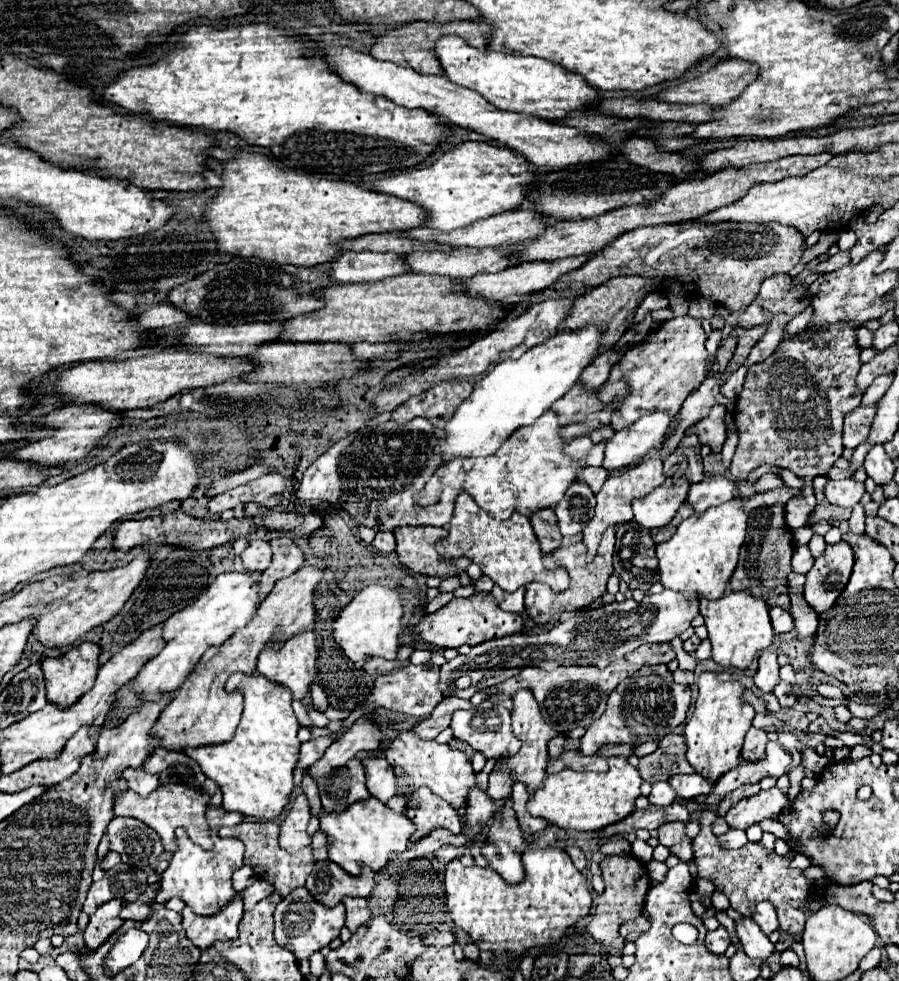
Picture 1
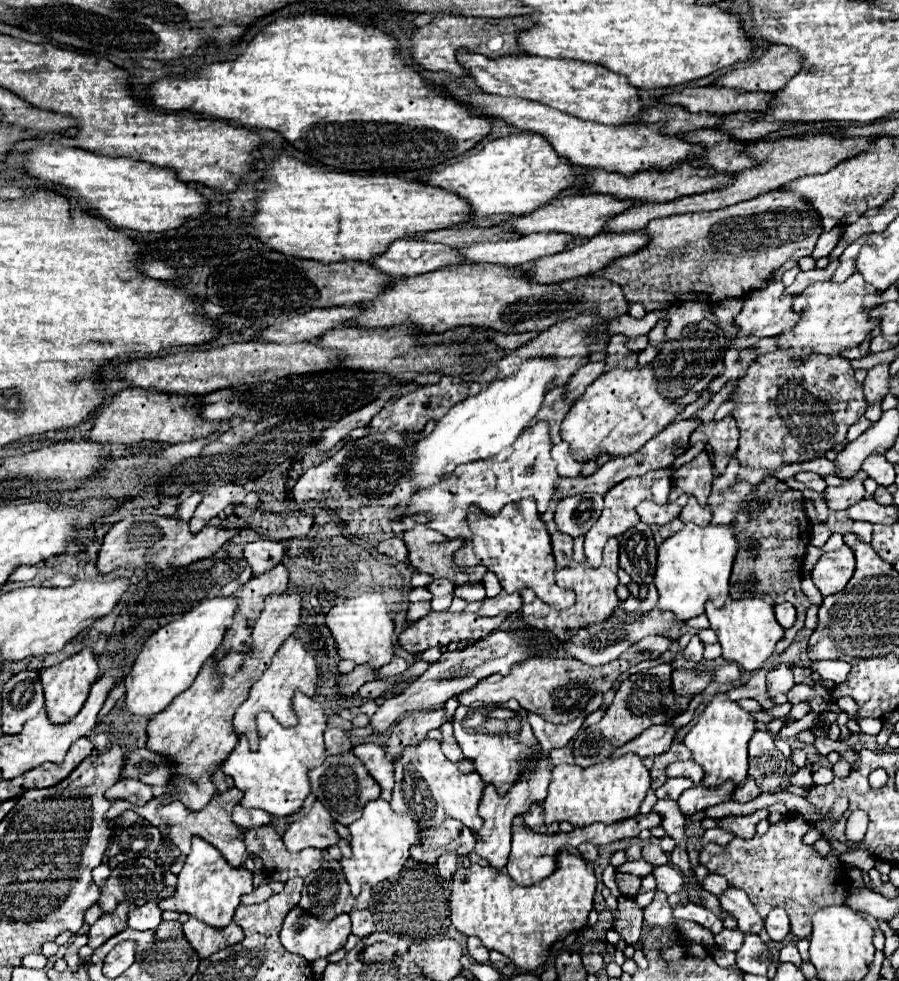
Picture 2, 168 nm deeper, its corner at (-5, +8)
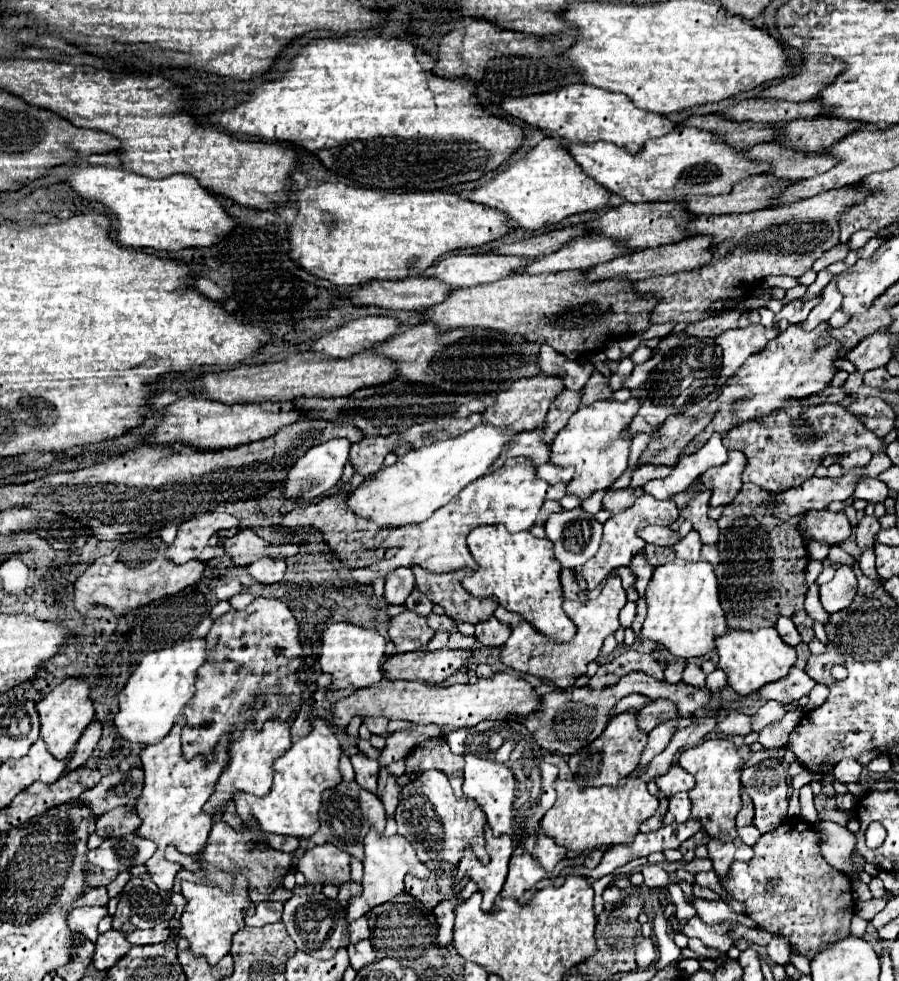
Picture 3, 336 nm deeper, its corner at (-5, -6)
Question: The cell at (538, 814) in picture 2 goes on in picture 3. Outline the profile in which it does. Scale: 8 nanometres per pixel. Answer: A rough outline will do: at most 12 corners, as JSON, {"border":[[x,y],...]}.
{"border":[[536,834],[532,856],[546,872],[566,856],[566,848]]}

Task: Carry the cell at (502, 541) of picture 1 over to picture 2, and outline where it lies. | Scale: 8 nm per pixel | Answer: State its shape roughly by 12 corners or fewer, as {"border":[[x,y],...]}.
{"border":[[536,504],[468,516],[458,566],[486,566],[508,594],[532,588],[556,610],[576,602],[554,582]]}

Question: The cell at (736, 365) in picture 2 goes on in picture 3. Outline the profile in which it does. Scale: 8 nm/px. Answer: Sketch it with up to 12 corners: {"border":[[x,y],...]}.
{"border":[[668,416],[640,462],[674,464],[678,452],[710,424]]}

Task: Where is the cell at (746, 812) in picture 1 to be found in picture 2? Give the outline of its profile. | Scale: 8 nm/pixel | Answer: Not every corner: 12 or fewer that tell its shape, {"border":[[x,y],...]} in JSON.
{"border":[[768,810],[742,818],[722,818],[718,826],[736,838],[752,838]]}

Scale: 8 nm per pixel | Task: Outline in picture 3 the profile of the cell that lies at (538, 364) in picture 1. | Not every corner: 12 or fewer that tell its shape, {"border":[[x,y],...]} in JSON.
{"border":[[478,424],[410,450],[348,504],[380,526],[424,522],[484,476],[514,434]]}

